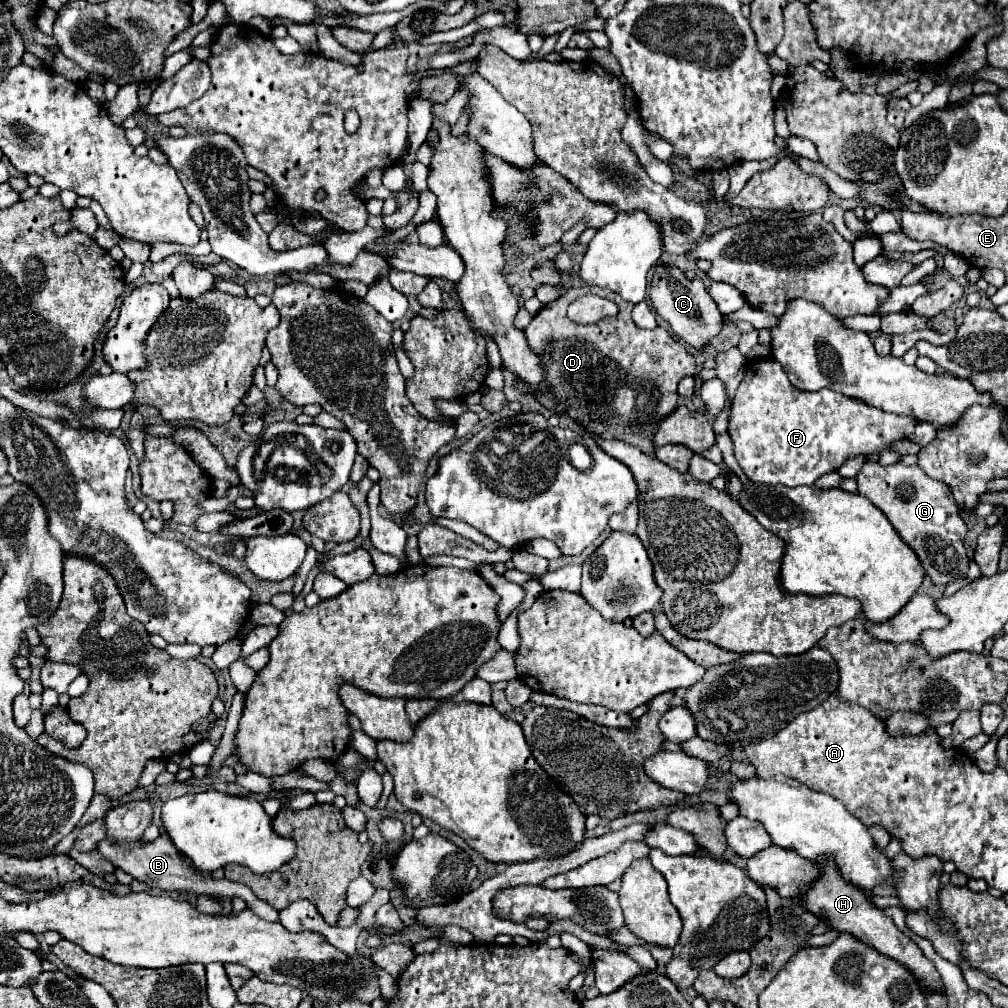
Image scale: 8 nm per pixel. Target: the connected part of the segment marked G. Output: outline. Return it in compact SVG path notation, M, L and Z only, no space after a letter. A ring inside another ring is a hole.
M866 461L856 475L858 493L870 499L892 523L900 539L916 551L924 571L936 585L948 585L968 571L968 557L964 551L964 535L966 525L956 511L956 503L948 495L948 487L944 483L924 475L924 469L918 465L880 465L874 461Z

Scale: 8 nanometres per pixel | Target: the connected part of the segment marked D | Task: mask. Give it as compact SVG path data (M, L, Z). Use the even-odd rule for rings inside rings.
M586 285L570 287L564 291L562 297L544 305L538 311L538 315L532 319L532 323L524 329L524 333L528 335L530 347L536 353L544 355L546 383L558 395L558 399L564 399L564 403L568 403L568 415L572 415L572 419L578 425L588 425L590 433L616 435L618 439L624 439L626 443L632 443L634 447L640 447L648 455L654 455L652 435L654 435L656 423L660 423L660 419L676 407L678 383L680 379L688 375L696 375L696 361L686 351L684 343L676 341L668 333L668 329L656 327L648 331L648 329L636 327L636 323L632 321L632 307L634 307L632 303L624 301L620 295L604 287L586 287ZM588 293L616 301L616 305L620 307L620 313L616 317L604 317L594 325L580 325L580 323L570 321L566 315L568 305L580 295L588 295Z

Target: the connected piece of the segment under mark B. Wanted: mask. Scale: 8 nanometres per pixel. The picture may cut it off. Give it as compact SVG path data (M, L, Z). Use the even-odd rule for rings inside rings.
M130 801L126 805L120 805L120 807L114 807L110 809L106 815L104 815L104 821L106 821L106 827L108 827L108 839L104 839L104 843L100 843L100 853L106 857L106 859L112 859L112 863L116 863L118 869L130 873L134 879L146 883L148 887L156 887L156 889L162 889L162 891L180 891L180 893L186 893L186 895L206 895L206 897L212 897L212 899L234 899L234 897L240 897L246 901L248 909L252 913L256 913L258 917L266 919L266 921L278 921L278 911L260 901L248 885L244 883L234 883L234 881L228 881L228 879L212 879L212 877L204 877L200 875L194 867L190 867L186 863L186 857L176 851L176 847L170 843L170 841L154 841L154 843L146 843L146 845L140 845L140 835L144 833L144 829L152 823L152 805L148 801Z

